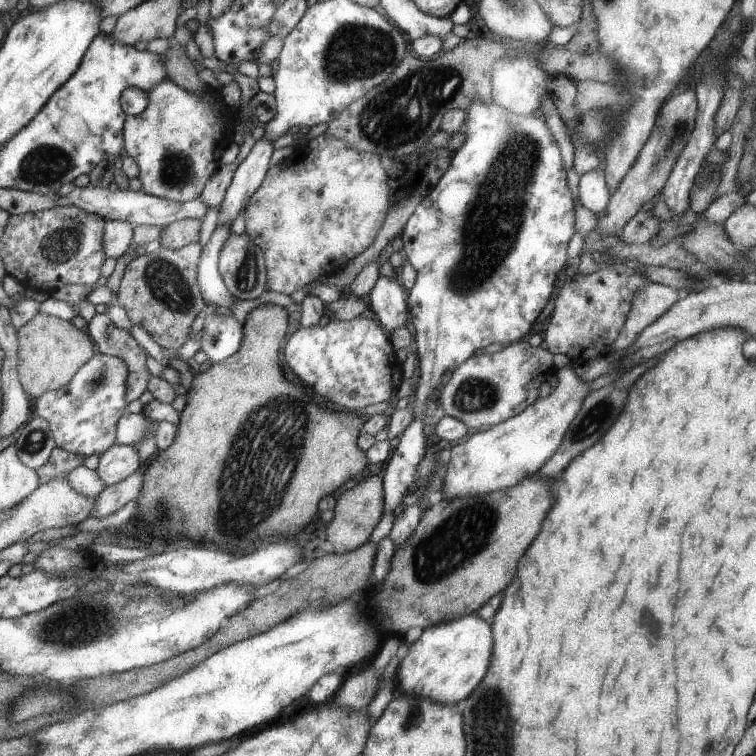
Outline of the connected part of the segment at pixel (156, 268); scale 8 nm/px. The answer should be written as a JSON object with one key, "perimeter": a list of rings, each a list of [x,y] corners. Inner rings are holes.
{"perimeter":[[[188,243],[179,249],[164,248],[160,245],[152,247],[143,255],[134,257],[126,266],[116,304],[120,305],[130,317],[133,324],[140,324],[150,334],[152,340],[162,349],[178,350],[190,334],[190,326],[194,318],[204,308],[201,287],[197,281],[198,267],[201,262],[202,246],[200,243]]]}

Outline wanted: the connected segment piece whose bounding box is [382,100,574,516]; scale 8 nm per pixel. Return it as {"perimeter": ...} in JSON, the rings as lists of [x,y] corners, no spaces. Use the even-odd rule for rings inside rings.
{"perimeter":[[[475,100],[472,106],[466,111],[467,117],[462,126],[462,133],[466,134],[466,140],[462,146],[453,154],[452,163],[449,170],[441,176],[436,186],[421,200],[412,216],[408,218],[401,232],[401,239],[404,242],[404,252],[410,264],[416,270],[416,281],[414,286],[408,291],[407,299],[409,302],[409,326],[414,336],[416,336],[416,354],[417,354],[417,374],[415,379],[416,396],[413,407],[413,419],[410,424],[400,434],[400,442],[391,454],[391,457],[384,464],[383,475],[383,505],[385,512],[391,512],[396,516],[395,510],[399,506],[404,506],[412,498],[413,482],[415,472],[419,462],[424,458],[426,449],[426,437],[424,435],[424,416],[426,416],[426,404],[432,392],[439,386],[440,381],[448,372],[456,370],[465,360],[468,360],[476,350],[482,350],[490,344],[506,344],[520,340],[532,326],[532,322],[539,318],[538,314],[548,306],[550,294],[554,292],[554,282],[560,270],[564,270],[566,264],[566,248],[570,238],[574,236],[574,198],[570,192],[567,183],[567,170],[564,166],[564,157],[560,154],[560,145],[548,125],[534,116],[517,115],[509,110],[503,109],[494,100]]]}

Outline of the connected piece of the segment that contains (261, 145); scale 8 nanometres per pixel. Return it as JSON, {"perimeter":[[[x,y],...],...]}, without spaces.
{"perimeter":[[[259,139],[251,152],[234,171],[224,200],[219,205],[217,226],[231,225],[245,210],[250,197],[260,188],[270,170],[270,157],[274,151],[272,141]]]}

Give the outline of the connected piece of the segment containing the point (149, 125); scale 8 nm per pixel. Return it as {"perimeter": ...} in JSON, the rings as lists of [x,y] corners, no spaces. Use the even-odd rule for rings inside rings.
{"perimeter":[[[169,79],[147,93],[148,105],[137,115],[127,115],[124,126],[124,141],[127,155],[130,155],[139,166],[142,191],[177,203],[198,198],[212,173],[221,165],[220,158],[226,148],[233,143],[237,116],[240,109],[226,106],[218,93],[211,88],[208,92],[191,93]]]}

